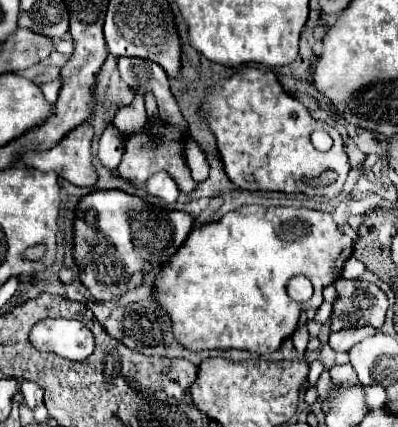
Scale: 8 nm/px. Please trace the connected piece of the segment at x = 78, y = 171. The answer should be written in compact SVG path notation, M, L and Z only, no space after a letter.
M84 122L82 126L74 128L74 132L66 134L62 142L46 152L28 150L20 156L20 160L42 172L54 170L60 178L76 184L76 186L94 186L96 184L96 170L92 166L92 136L94 128Z

